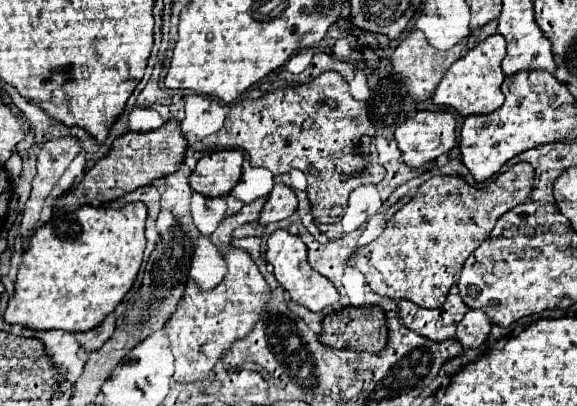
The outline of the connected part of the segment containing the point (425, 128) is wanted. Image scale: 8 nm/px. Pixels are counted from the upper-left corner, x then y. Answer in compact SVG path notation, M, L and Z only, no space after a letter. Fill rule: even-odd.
M418 111L394 133L402 159L408 167L420 167L448 153L456 141L456 121L446 111Z

